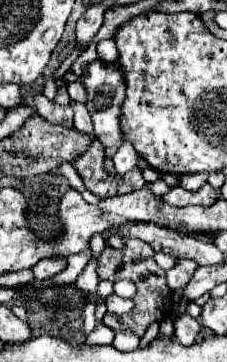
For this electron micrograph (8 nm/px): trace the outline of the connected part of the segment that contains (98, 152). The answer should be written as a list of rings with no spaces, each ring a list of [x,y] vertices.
[[[96,139],[92,141],[92,145],[88,145],[86,153],[82,153],[76,159],[74,167],[78,175],[82,177],[86,189],[98,195],[100,199],[108,199],[114,195],[126,195],[146,185],[140,169],[132,169],[126,175],[110,177],[104,171],[104,147]]]

